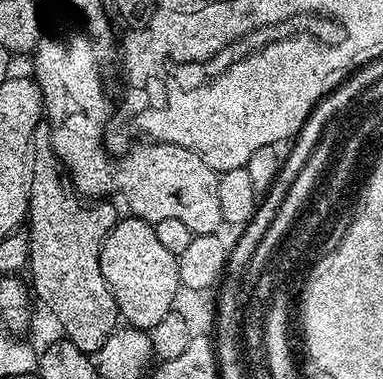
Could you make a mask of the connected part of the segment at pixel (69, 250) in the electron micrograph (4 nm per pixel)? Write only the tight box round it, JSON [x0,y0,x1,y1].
[26,119,120,355]

